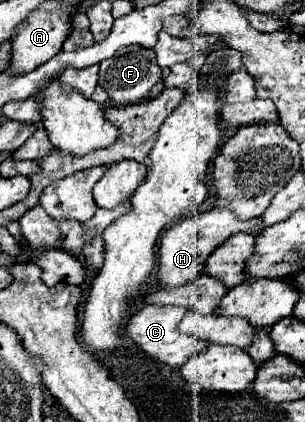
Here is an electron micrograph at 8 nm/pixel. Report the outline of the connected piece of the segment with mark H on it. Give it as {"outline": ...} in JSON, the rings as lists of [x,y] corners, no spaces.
{"outline":[[[213,208],[209,212],[201,212],[193,218],[185,218],[181,222],[177,222],[175,226],[171,226],[163,234],[163,238],[159,242],[159,250],[157,250],[159,262],[157,262],[157,276],[155,278],[157,278],[159,286],[161,288],[175,288],[175,286],[185,286],[187,282],[195,280],[203,272],[203,266],[205,266],[209,254],[235,232],[259,234],[261,232],[259,218],[241,222],[233,214],[229,214],[229,210]]]}

